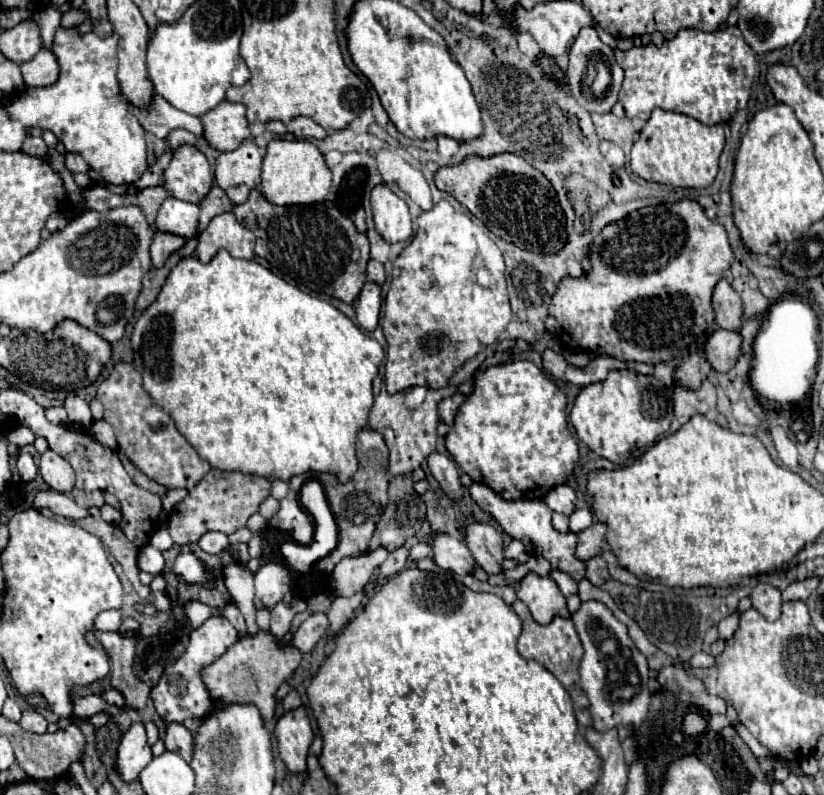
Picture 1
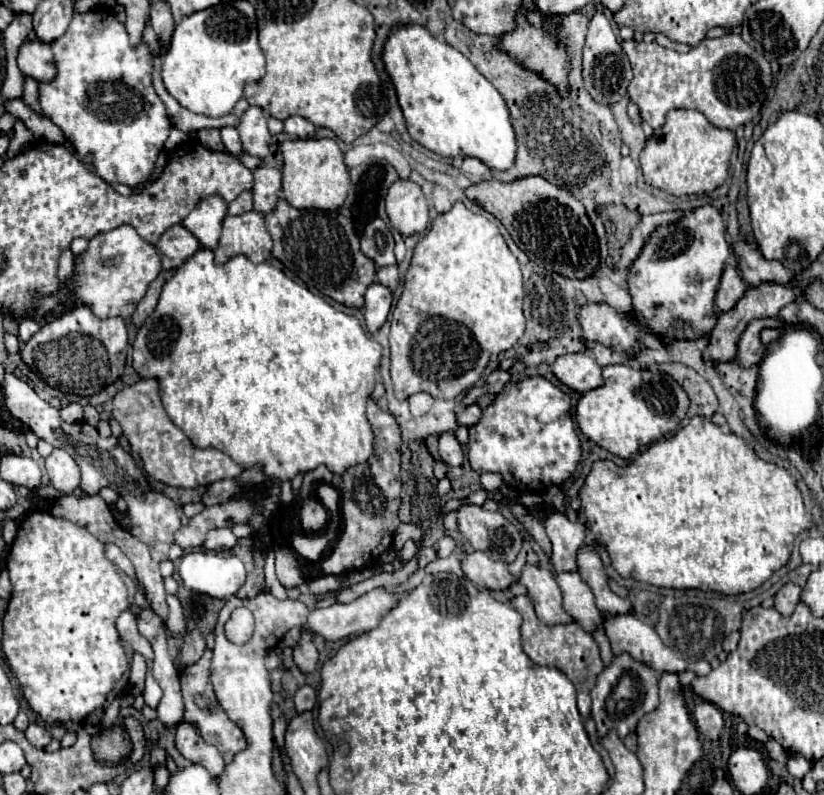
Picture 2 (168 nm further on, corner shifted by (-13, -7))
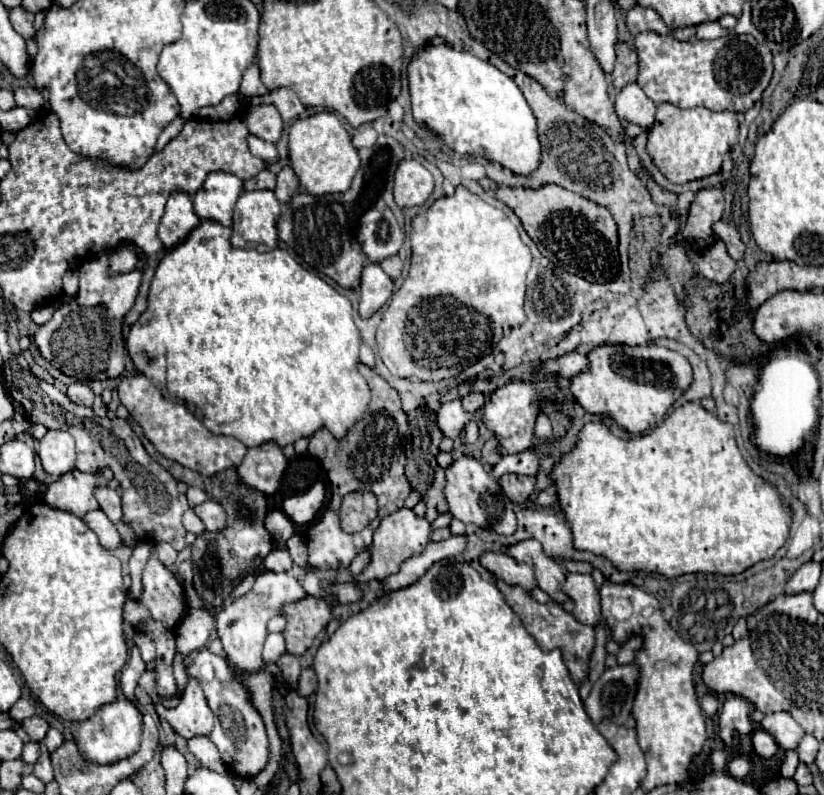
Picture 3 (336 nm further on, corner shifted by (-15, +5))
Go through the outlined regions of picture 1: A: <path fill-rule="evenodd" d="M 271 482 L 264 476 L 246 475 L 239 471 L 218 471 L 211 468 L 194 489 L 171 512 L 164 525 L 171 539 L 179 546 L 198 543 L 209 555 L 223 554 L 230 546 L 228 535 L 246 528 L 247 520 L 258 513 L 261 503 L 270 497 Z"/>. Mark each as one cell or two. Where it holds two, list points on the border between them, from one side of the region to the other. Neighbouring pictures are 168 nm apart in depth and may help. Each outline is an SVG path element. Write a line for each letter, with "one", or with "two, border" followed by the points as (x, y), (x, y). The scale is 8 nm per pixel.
A: two, border (227, 535), (217, 530), (209, 530), (198, 539), (198, 542)

